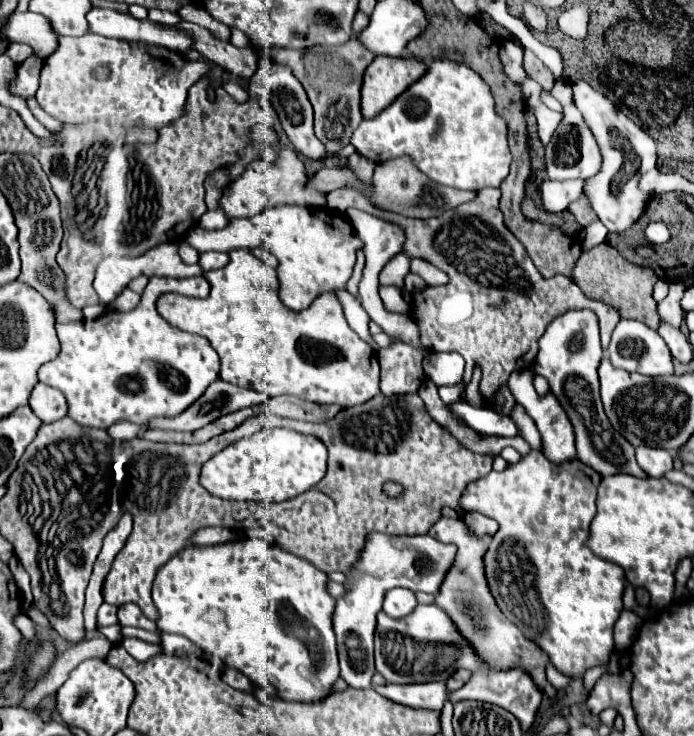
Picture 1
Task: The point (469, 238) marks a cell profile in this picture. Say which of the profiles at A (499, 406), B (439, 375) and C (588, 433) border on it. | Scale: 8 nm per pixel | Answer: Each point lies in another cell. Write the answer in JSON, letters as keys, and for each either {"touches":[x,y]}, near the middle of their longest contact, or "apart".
{"A":{"touches":[496,389]},"B":{"touches":[458,354]},"C":{"touches":[561,314]}}

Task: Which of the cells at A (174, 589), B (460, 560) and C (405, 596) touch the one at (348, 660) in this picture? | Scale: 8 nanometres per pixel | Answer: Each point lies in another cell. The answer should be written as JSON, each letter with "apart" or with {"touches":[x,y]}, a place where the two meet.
{"A":{"touches":[335,638]},"B":{"touches":[453,557]},"C":{"touches":[393,588]}}

